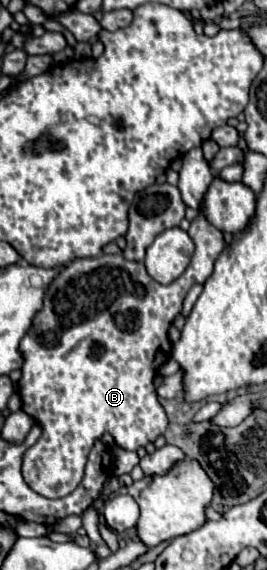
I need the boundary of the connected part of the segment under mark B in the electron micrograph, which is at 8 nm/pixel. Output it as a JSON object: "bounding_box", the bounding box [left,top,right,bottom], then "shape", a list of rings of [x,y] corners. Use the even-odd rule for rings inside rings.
{"bounding_box":[19,211,225,499],"shape":[[[201,211],[199,217],[191,221],[187,233],[195,243],[193,259],[185,273],[167,287],[151,279],[143,263],[129,261],[121,253],[73,259],[63,265],[57,277],[53,277],[49,283],[43,297],[43,307],[37,311],[27,335],[19,345],[19,353],[23,357],[23,377],[19,381],[23,411],[43,425],[39,441],[27,449],[23,457],[23,477],[35,493],[49,499],[59,499],[73,493],[85,475],[87,455],[93,441],[105,431],[109,431],[117,445],[127,451],[137,451],[165,433],[169,421],[157,399],[153,379],[159,367],[171,359],[173,345],[169,341],[169,327],[181,313],[187,291],[197,283],[203,285],[203,281],[209,279],[213,265],[225,247],[221,231],[217,231]]]}

